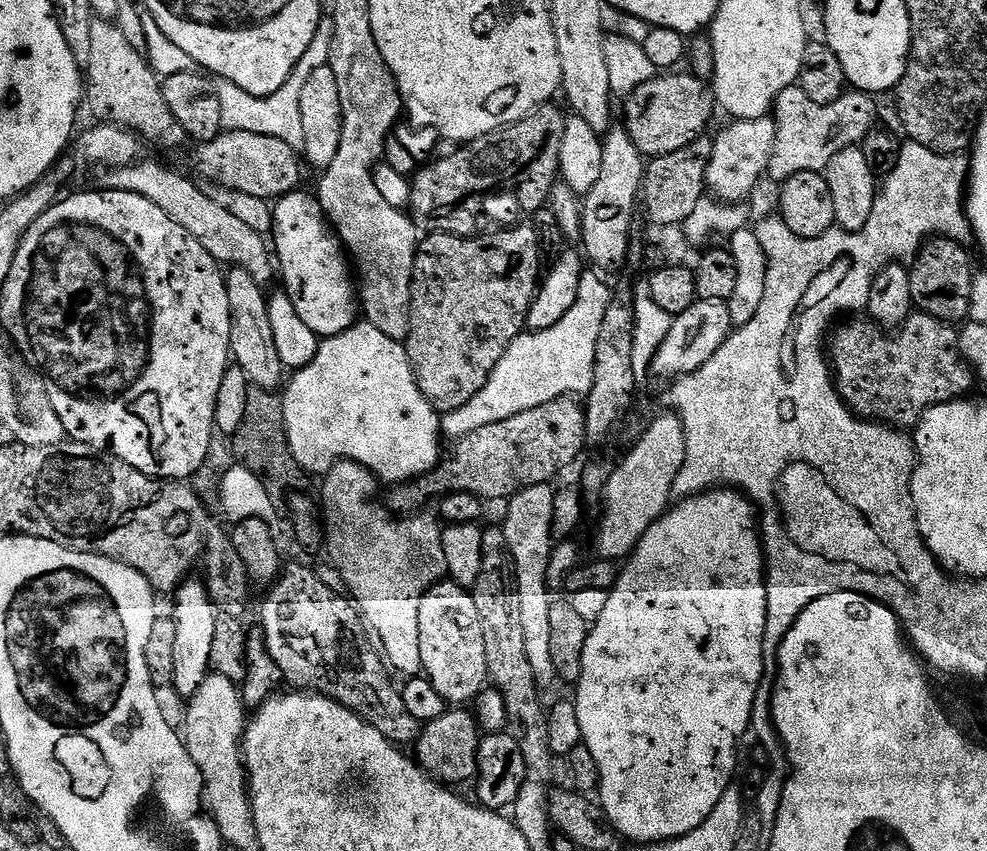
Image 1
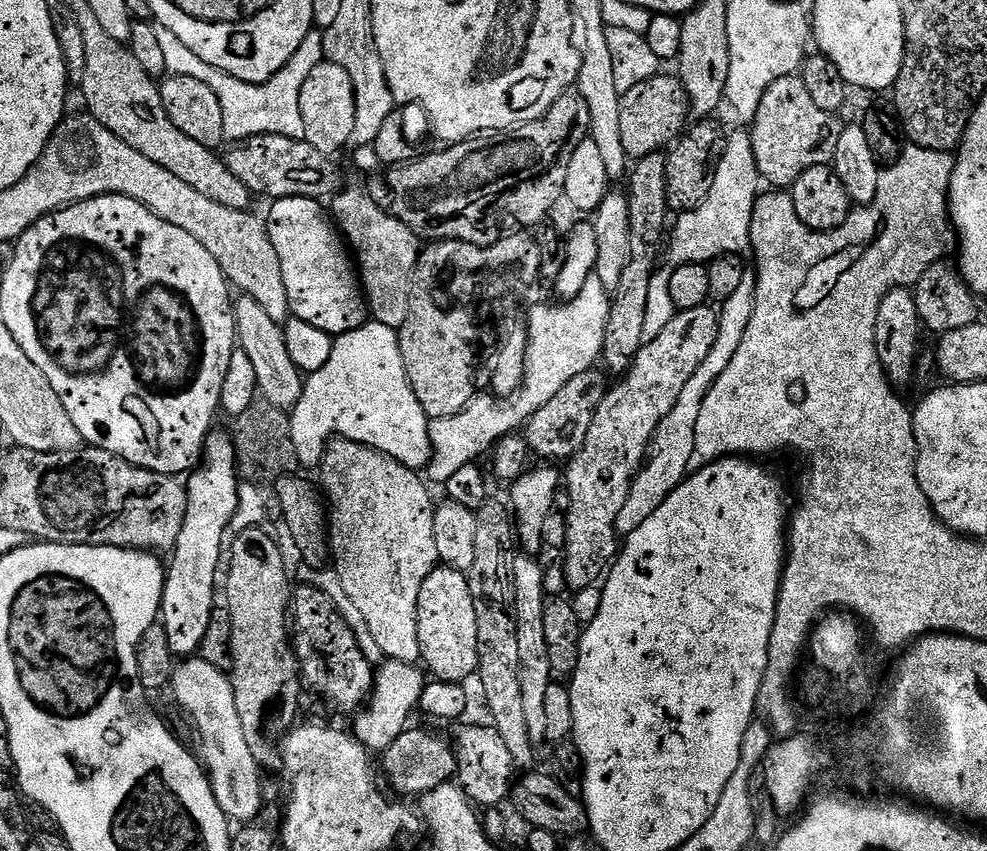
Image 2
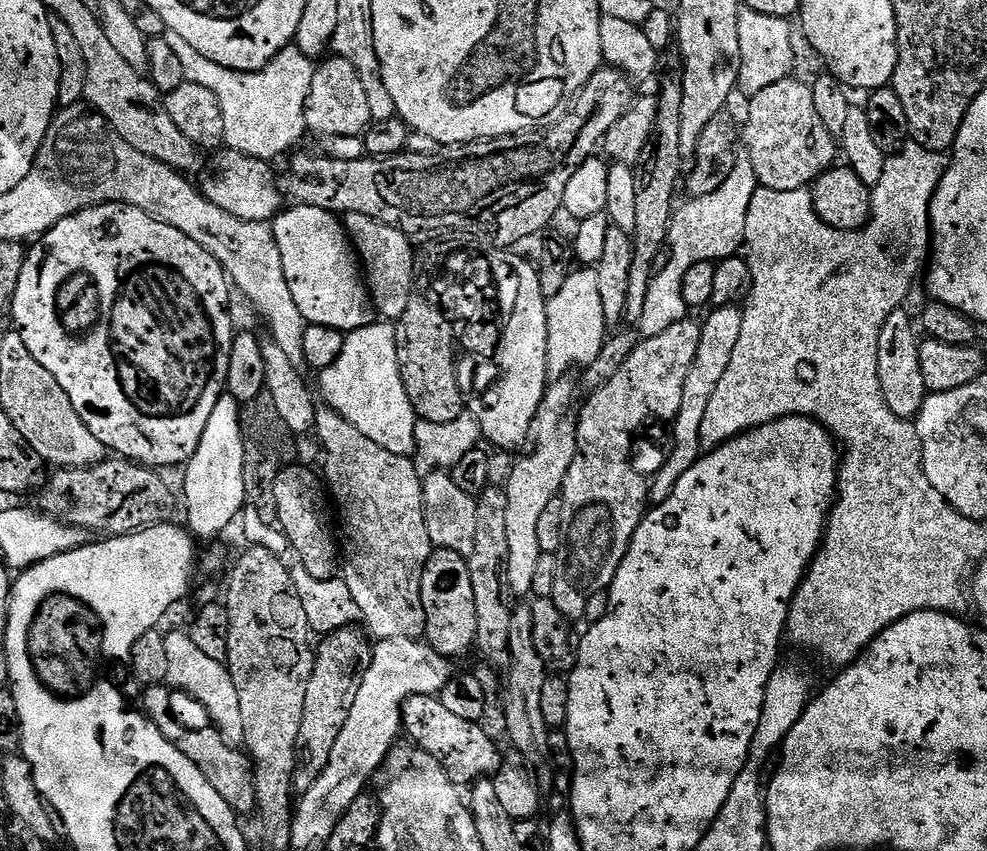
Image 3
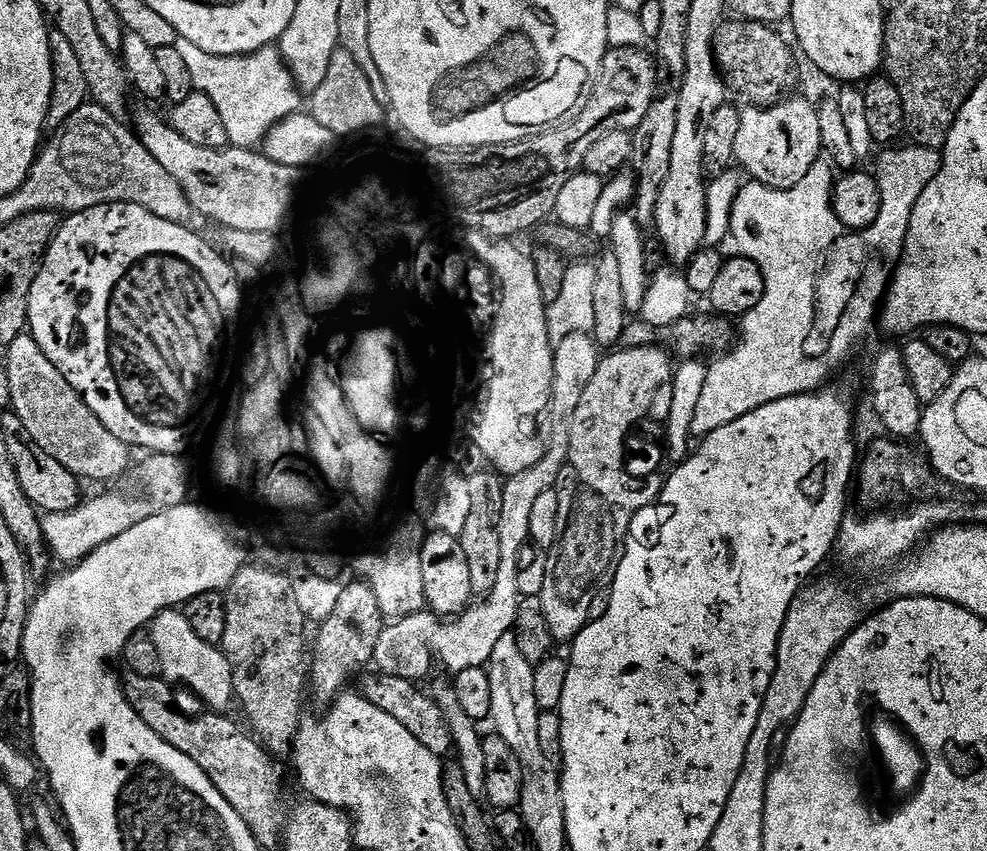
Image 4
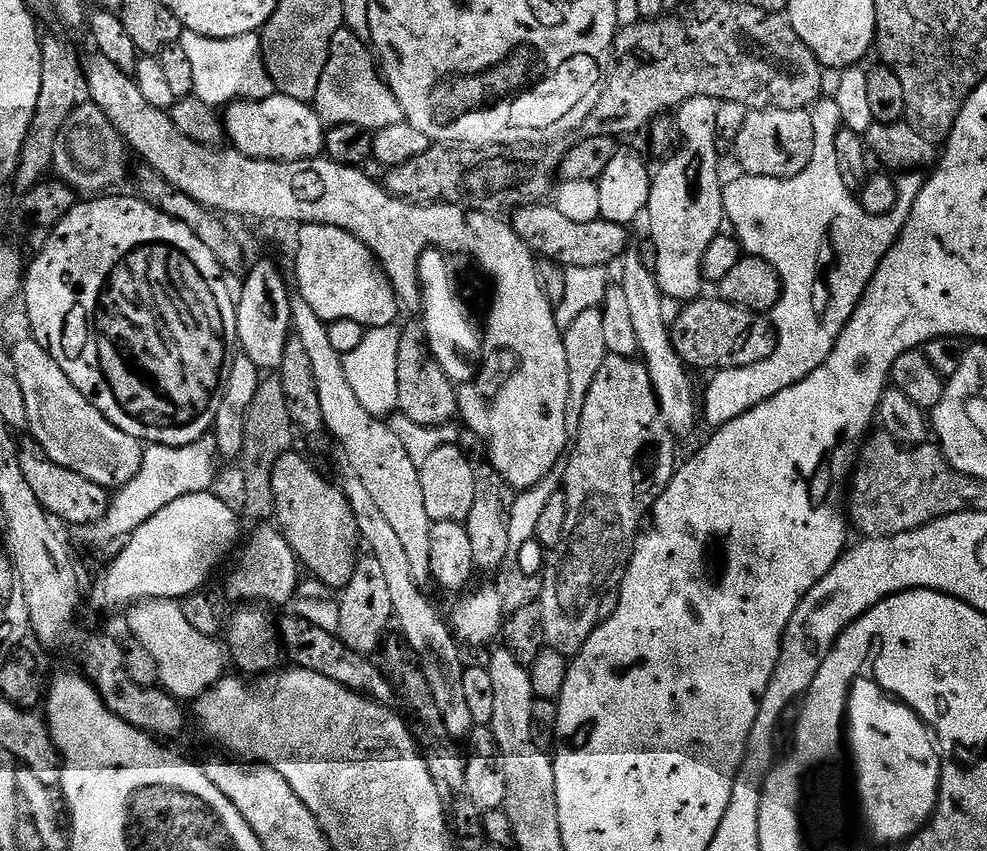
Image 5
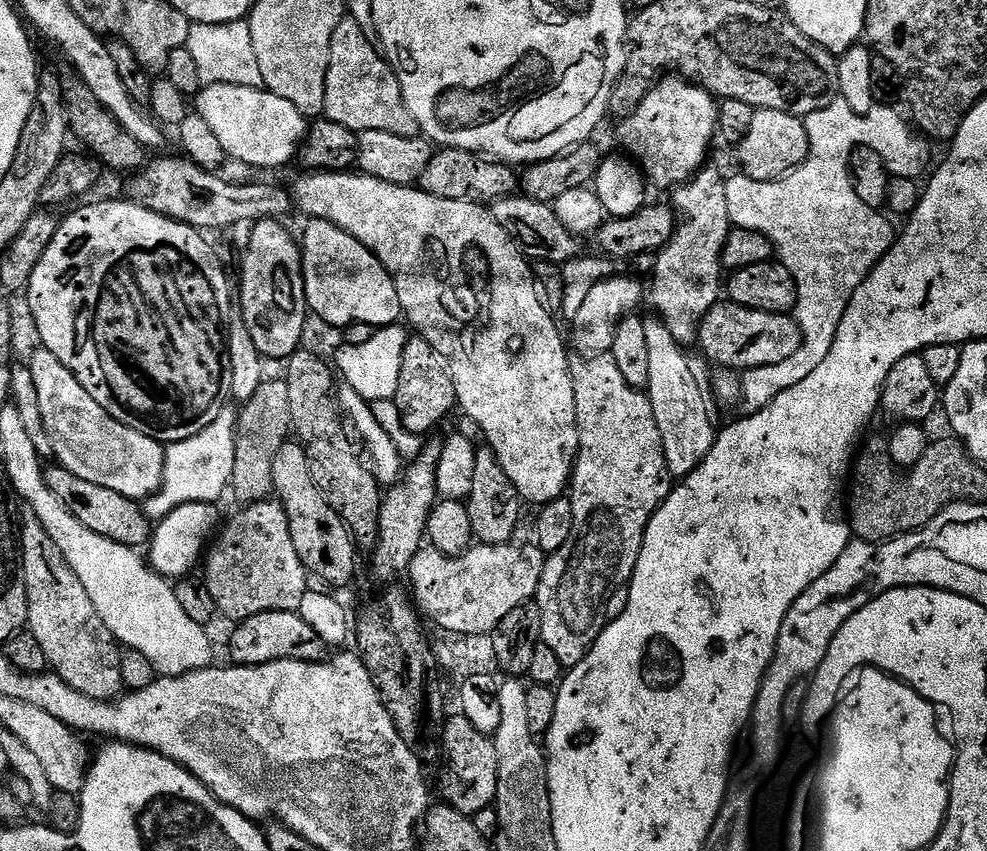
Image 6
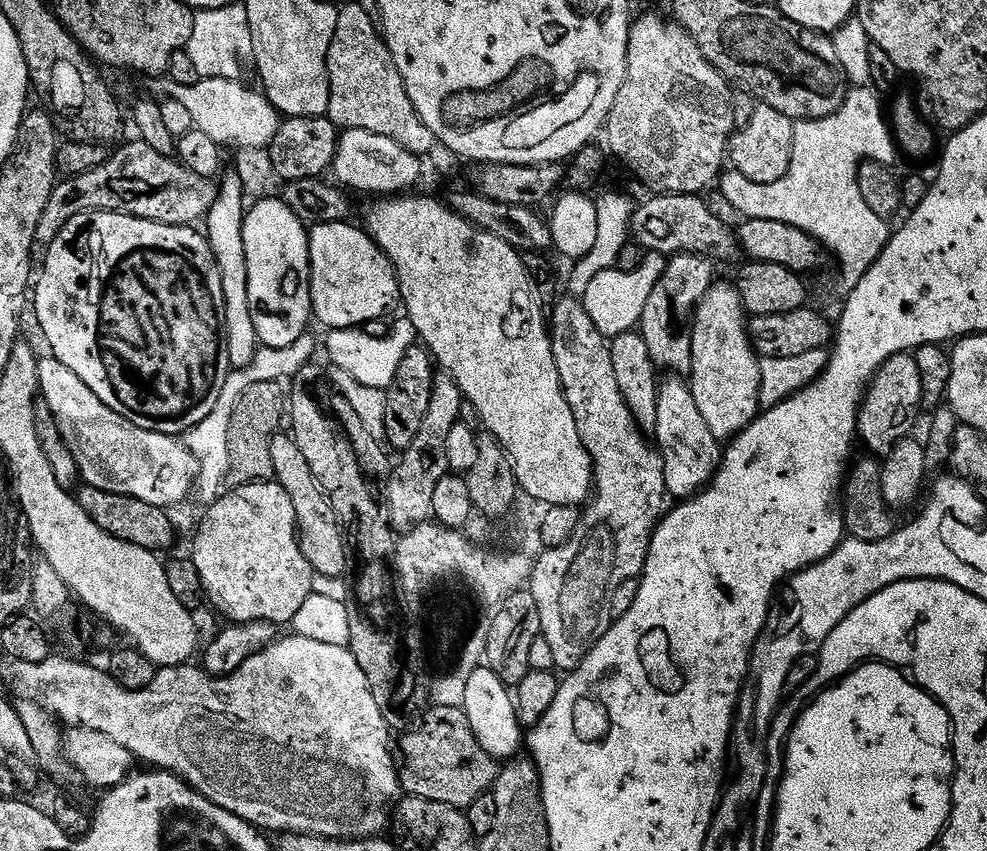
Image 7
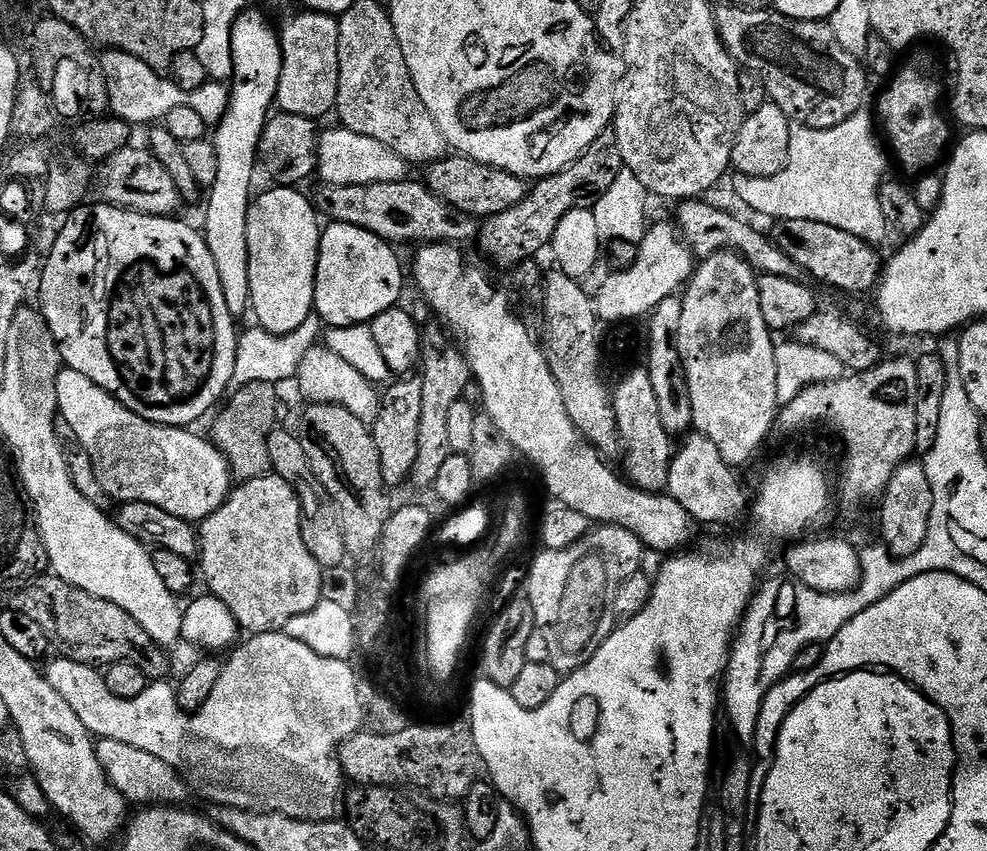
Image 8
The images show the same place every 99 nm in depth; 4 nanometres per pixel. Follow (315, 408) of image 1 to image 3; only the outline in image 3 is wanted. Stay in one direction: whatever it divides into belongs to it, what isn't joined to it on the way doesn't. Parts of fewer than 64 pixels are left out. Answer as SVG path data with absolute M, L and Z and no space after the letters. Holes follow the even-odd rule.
M373 322L364 328L355 328L353 332L344 337L342 354L336 356L336 360L319 373L320 392L324 395L323 403L332 408L346 422L350 422L370 442L378 442L382 450L390 450L390 454L411 457L416 451L416 439L414 430L418 419L414 406L410 406L410 398L406 398L406 386L402 386L402 374L398 370L398 350L396 349L396 330L391 323Z

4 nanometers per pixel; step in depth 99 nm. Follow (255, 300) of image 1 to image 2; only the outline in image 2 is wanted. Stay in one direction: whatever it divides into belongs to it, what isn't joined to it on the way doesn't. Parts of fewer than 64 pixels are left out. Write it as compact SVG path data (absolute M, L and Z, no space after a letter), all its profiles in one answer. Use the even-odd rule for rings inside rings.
M241 295L239 299L234 304L236 339L239 351L244 352L254 365L260 387L259 395L266 402L270 402L270 406L291 410L302 398L306 376L300 371L294 358L290 358L285 329L276 324L274 318L270 318L270 314L266 314L266 310L262 310L262 306L254 302L252 296Z

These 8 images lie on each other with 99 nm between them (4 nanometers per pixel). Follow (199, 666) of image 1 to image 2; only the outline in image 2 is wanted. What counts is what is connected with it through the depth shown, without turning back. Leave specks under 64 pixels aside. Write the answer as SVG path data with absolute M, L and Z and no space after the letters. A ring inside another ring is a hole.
M209 431L208 440L202 446L202 455L198 461L200 472L193 471L193 476L187 477L188 505L183 532L170 554L172 565L167 565L164 579L162 623L170 638L172 655L176 658L195 657L200 651L202 640L206 638L206 626L210 626L212 613L218 607L216 575L219 572L221 575L228 527L234 518L234 510L238 510L242 480L236 466L236 448L227 431L216 431Z

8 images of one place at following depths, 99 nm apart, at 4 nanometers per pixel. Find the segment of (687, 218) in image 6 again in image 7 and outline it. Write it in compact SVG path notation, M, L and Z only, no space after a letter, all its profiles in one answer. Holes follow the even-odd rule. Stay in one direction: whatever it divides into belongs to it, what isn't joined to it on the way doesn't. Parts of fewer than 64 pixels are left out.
M681 254L673 256L664 265L664 277L654 286L654 294L650 294L650 302L646 302L646 310L642 310L639 329L649 347L651 360L657 369L670 370L677 377L686 378L692 373L692 324L696 312L704 297L712 291L713 261L702 256Z

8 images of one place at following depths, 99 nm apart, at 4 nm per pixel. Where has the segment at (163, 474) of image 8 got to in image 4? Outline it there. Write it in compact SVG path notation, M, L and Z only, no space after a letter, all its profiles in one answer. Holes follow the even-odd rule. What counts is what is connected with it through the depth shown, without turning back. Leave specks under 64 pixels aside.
M23 334L6 348L7 373L10 382L11 411L15 412L30 438L50 458L58 458L66 470L78 478L112 480L128 468L129 445L123 444L86 406L86 402L66 382L59 370L42 354L38 342L30 334Z

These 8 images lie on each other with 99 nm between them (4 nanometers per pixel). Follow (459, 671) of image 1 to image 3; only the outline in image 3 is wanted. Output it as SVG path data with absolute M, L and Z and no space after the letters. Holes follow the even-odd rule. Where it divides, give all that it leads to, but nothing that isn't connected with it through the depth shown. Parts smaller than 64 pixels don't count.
M438 548L433 550L426 566L422 570L422 586L420 587L420 601L424 611L424 636L438 654L455 658L464 656L468 651L473 651L478 630L478 614L474 606L474 585L470 582L470 566L462 554L454 554L454 550Z

